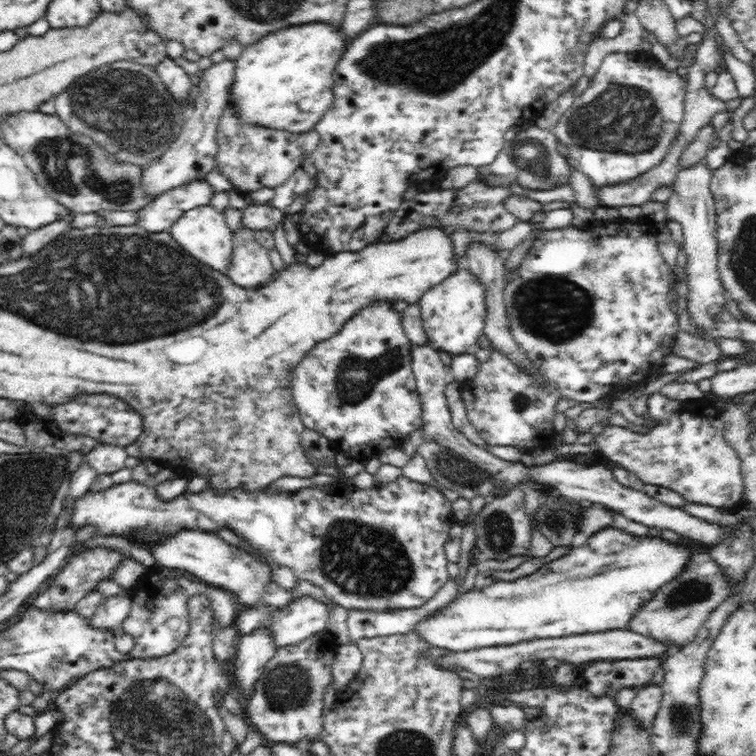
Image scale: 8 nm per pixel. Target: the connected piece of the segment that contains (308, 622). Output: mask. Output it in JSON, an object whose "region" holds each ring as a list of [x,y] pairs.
{"region":[[[306,595],[294,599],[282,609],[270,605],[261,605],[242,610],[234,618],[234,626],[241,634],[252,634],[258,628],[269,628],[275,648],[284,648],[284,646],[298,644],[309,636],[324,631],[328,620],[328,610],[326,603]]]}

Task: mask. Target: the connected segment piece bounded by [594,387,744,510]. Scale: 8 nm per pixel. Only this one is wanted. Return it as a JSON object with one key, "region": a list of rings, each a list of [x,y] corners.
{"region":[[[650,387],[648,419],[651,429],[648,434],[637,434],[621,428],[608,426],[596,435],[594,442],[600,447],[601,457],[624,467],[644,484],[663,486],[680,494],[686,502],[714,506],[718,509],[742,508],[744,483],[742,463],[732,446],[708,446],[706,432],[702,430],[702,418],[690,420],[688,401],[676,402],[660,394],[656,387]]]}

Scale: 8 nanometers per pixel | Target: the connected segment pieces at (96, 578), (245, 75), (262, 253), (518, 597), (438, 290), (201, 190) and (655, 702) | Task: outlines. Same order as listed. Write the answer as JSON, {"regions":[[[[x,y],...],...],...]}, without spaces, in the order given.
{"regions":[[[[96,547],[72,555],[62,571],[54,576],[52,584],[46,587],[46,590],[41,594],[38,592],[30,606],[44,611],[74,610],[77,602],[82,600],[87,593],[92,592],[98,583],[103,580],[112,580],[112,574],[114,574],[116,566],[122,562],[122,559],[124,559],[124,556],[118,551],[106,547]]],[[[324,23],[292,26],[276,30],[256,44],[250,44],[242,49],[235,59],[235,73],[232,88],[230,88],[229,104],[237,106],[237,116],[242,122],[252,126],[265,126],[274,130],[285,130],[292,134],[304,134],[316,126],[322,114],[332,106],[334,88],[334,69],[346,52],[342,29],[332,29]]],[[[244,228],[233,235],[232,262],[228,268],[231,281],[250,290],[268,284],[277,272],[272,267],[268,250],[254,238],[252,230]]],[[[611,526],[604,527],[590,535],[582,546],[569,547],[567,553],[555,560],[552,560],[552,562],[548,562],[548,564],[542,565],[539,570],[530,576],[520,578],[514,582],[491,582],[491,584],[480,588],[479,590],[472,589],[471,591],[458,593],[458,596],[453,598],[452,602],[449,602],[446,606],[434,611],[430,616],[427,616],[418,622],[418,624],[413,628],[413,631],[417,632],[417,634],[421,636],[421,639],[425,640],[429,646],[442,648],[442,650],[449,650],[454,653],[466,652],[490,646],[514,645],[520,642],[528,642],[536,639],[576,636],[578,634],[590,634],[590,632],[606,632],[606,630],[624,630],[628,628],[632,616],[634,616],[634,614],[636,614],[636,612],[638,612],[638,610],[640,610],[640,608],[642,608],[642,606],[644,606],[644,604],[646,604],[646,602],[656,594],[658,588],[662,588],[662,586],[668,583],[672,583],[677,577],[680,577],[685,572],[686,566],[689,564],[690,556],[693,554],[692,548],[689,548],[687,543],[687,540],[686,545],[684,545],[684,543],[666,541],[666,539],[662,539],[660,536],[634,536],[624,530],[615,529]]],[[[461,268],[456,274],[450,274],[444,284],[433,286],[432,290],[422,296],[418,305],[427,340],[432,348],[450,355],[474,355],[474,349],[483,334],[487,311],[483,286],[468,269]]],[[[205,180],[167,190],[136,212],[136,225],[150,233],[170,232],[182,212],[210,205],[214,192],[214,188]]],[[[654,684],[637,689],[628,712],[634,716],[642,728],[651,728],[658,711],[661,710],[662,694],[661,687]]]]}

